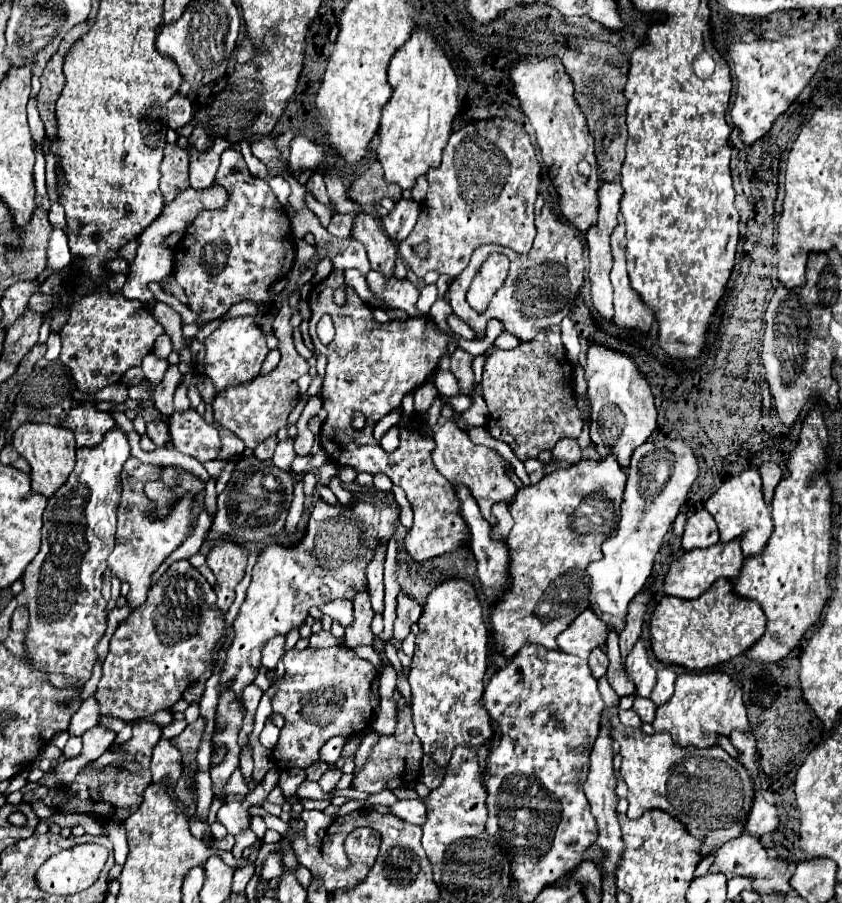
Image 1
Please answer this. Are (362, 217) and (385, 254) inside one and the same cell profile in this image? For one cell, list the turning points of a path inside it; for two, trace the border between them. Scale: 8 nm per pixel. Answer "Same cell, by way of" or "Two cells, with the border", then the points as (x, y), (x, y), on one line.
Same cell, by way of (359, 233)

